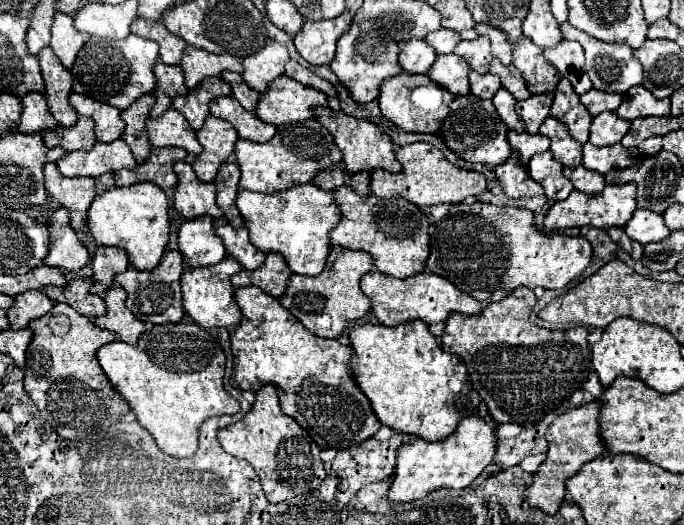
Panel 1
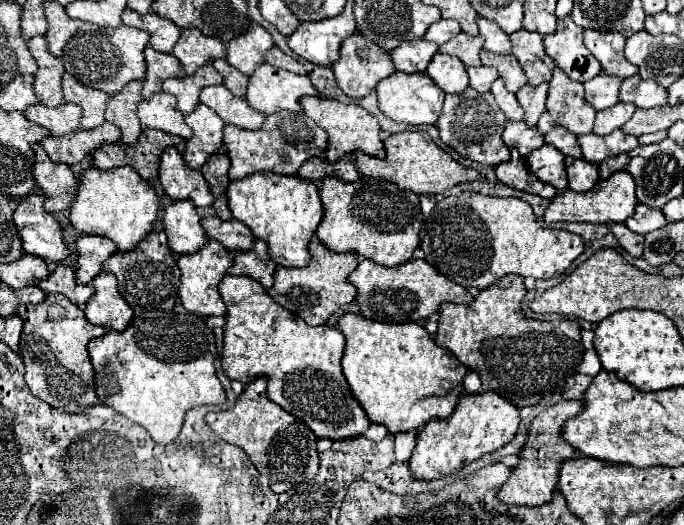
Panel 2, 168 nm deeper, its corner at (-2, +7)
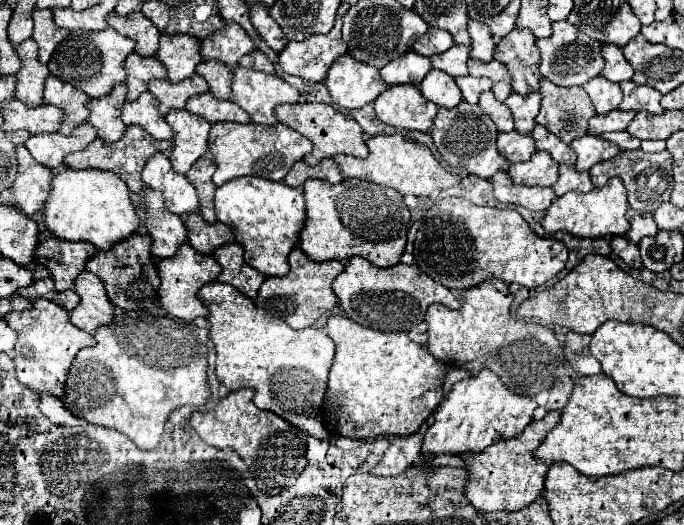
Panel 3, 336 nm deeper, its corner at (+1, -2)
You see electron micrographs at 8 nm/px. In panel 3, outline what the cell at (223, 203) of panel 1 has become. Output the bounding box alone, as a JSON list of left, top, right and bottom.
[187,157,215,223]

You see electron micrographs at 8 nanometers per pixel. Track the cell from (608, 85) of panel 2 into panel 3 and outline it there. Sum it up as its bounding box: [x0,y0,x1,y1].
[583,77,623,113]

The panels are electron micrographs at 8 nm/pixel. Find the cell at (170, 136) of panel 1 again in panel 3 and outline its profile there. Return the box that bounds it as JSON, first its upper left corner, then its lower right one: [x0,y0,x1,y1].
[121,91,173,139]

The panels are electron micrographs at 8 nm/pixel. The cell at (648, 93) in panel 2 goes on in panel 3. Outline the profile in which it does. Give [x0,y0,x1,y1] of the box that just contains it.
[619,81,661,113]

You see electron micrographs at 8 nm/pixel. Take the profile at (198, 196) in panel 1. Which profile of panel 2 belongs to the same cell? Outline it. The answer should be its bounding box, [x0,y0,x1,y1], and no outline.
[160,148,216,208]

